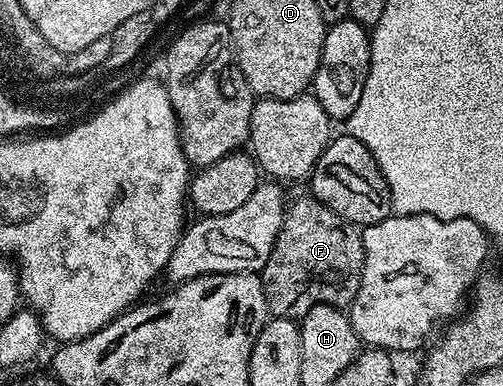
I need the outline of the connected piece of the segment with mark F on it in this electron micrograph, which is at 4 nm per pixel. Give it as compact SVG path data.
M312 196L288 203L271 256L259 272L270 315L301 319L316 306L348 307L355 300L365 263L361 230Z

